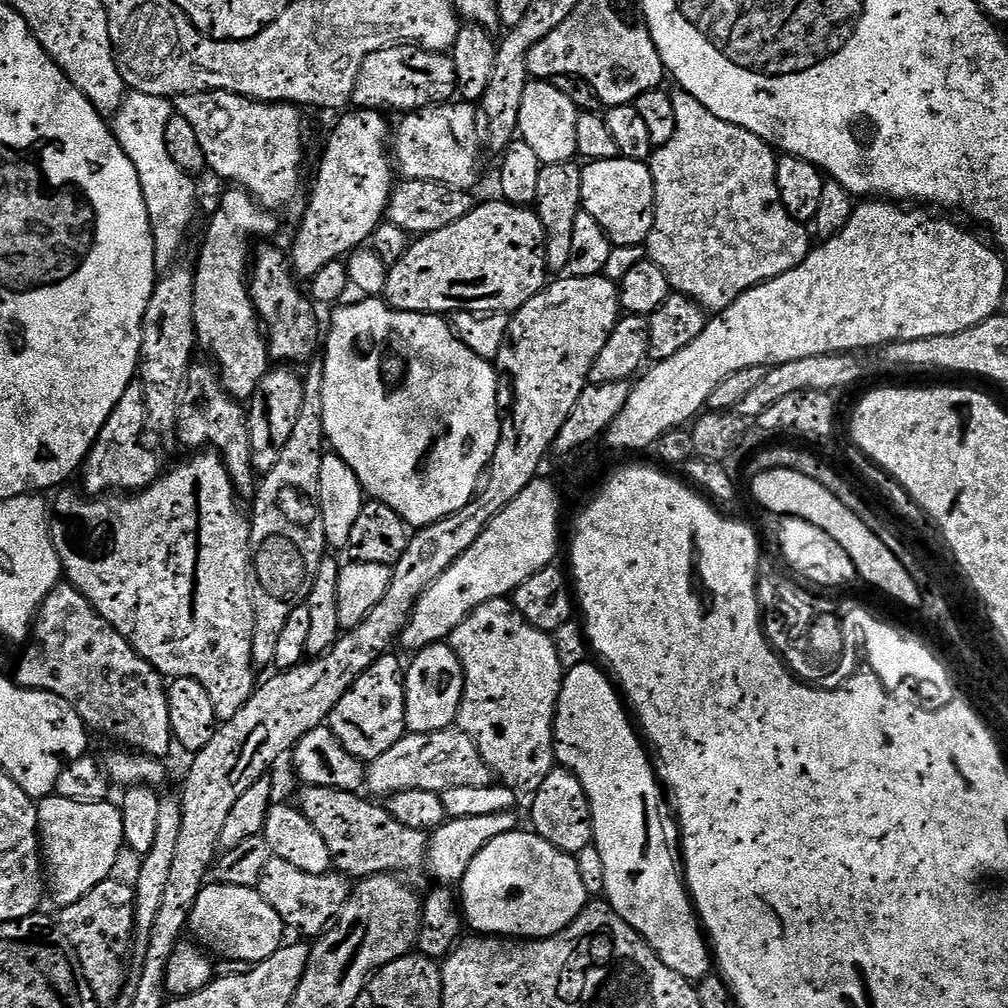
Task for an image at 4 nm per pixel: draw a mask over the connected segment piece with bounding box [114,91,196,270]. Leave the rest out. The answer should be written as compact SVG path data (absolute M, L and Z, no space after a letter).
M129 91L125 95L124 100L120 103L120 108L114 114L114 131L116 133L116 140L126 150L126 154L132 162L134 162L134 168L138 170L138 178L142 182L142 194L146 198L146 210L148 211L148 217L150 218L150 226L152 227L152 237L154 238L154 250L156 251L156 266L157 269L167 270L177 263L176 255L184 248L184 239L188 236L188 231L192 228L192 219L196 216L196 184L191 180L189 173L183 168L179 168L174 162L174 158L170 154L170 150L166 146L166 126L172 120L174 115L173 101L166 96L155 96L154 94L146 94L145 92Z

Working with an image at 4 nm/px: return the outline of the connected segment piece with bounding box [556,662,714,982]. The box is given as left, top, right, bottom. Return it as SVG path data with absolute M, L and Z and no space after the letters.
M585 662L565 671L564 685L556 707L556 764L570 769L582 782L588 795L592 811L592 839L606 866L604 896L607 903L656 951L663 964L687 980L699 982L713 971L714 956L682 879L677 857L676 860L672 857L675 856L674 850L666 842L666 816L660 813L662 784L650 759L649 749L641 733L634 727L633 717L617 685L610 679L609 673L600 668L595 668L592 662Z

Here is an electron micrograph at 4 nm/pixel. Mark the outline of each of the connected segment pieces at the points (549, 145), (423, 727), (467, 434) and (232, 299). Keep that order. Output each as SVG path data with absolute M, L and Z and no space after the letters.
M544 78L533 79L526 86L526 94L522 94L519 139L526 141L530 150L538 154L541 165L567 164L577 155L579 117L580 112L574 102L570 102L555 83Z
M441 642L419 649L406 668L406 714L408 732L433 732L456 724L456 715L464 693L464 664L451 643Z
M360 298L357 304L348 303L349 302L341 303L339 307L333 311L337 312L332 316L332 325L330 325L329 328L327 325L326 339L322 344L322 359L324 362L324 377L322 378L322 422L324 423L324 435L327 443L330 445L331 451L336 453L337 456L342 457L346 465L352 468L364 492L367 493L371 499L380 500L386 506L390 506L390 510L397 512L413 529L424 528L427 524L433 524L442 518L446 518L450 514L454 514L458 510L462 510L462 506L466 506L470 503L472 497L477 493L475 487L478 483L478 476L492 463L492 455L500 441L500 425L502 423L502 415L500 416L500 384L496 381L497 369L494 367L493 361L484 360L478 354L474 354L474 350L468 348L467 345L456 336L452 330L451 323L449 323L443 315L433 314L431 312L399 312L398 309L390 307L388 303L380 298Z
M232 186L229 189L208 224L200 257L194 263L194 326L197 341L203 347L205 344L213 356L211 359L220 373L224 389L235 400L248 402L254 390L258 390L258 382L262 382L270 370L266 332L252 304L248 243L255 236L272 238L278 216L257 204L243 188Z

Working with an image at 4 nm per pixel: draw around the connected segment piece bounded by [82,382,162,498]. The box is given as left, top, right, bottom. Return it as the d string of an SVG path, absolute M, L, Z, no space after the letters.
M134 382L128 387L126 394L122 394L122 398L118 398L118 406L114 406L110 418L106 418L106 426L102 426L94 446L88 451L87 458L84 459L82 477L84 476L85 489L83 488L83 491L89 497L99 498L105 494L112 494L120 490L120 487L124 487L123 491L128 494L143 492L155 480L160 479L162 475L160 460L144 445L144 424L146 428L147 416L148 411L144 405L144 387L139 382Z

